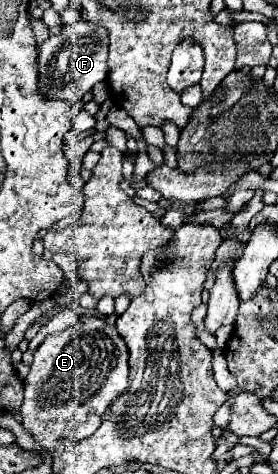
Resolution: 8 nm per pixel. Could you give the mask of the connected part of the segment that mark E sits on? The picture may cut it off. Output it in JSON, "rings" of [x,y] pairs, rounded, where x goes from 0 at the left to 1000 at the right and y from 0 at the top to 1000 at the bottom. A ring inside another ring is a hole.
{"rings":[[[299,667],[299,671],[284,675],[284,688],[241,692],[234,700],[198,700],[198,705],[169,709],[169,713],[155,717],[155,726],[126,738],[126,755],[119,755],[119,764],[112,764],[112,781],[104,781],[104,789],[97,789],[97,797],[90,797],[90,819],[83,819],[83,827],[90,827],[90,844],[83,844],[83,857],[76,857],[83,899],[90,899],[90,907],[104,907],[104,911],[126,920],[126,928],[140,932],[147,945],[191,949],[191,945],[176,945],[169,932],[155,932],[155,911],[147,911],[147,903],[155,903],[155,895],[162,895],[162,890],[155,890],[162,882],[212,882],[212,878],[248,878],[248,882],[270,882],[270,878],[371,878],[371,873],[392,865],[392,857],[406,852],[406,844],[414,844],[421,835],[435,835],[442,823],[457,819],[457,797],[464,797],[464,734],[450,730],[450,717],[442,717],[435,705],[421,700],[421,688],[414,688],[414,684],[385,684],[378,671]]]}

